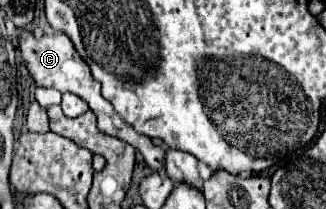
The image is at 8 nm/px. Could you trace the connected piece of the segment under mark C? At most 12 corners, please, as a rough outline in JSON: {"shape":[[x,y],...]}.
{"shape":[[20,32],[36,86],[72,92],[98,130],[134,146],[164,174],[164,148],[124,124],[64,32]]}

